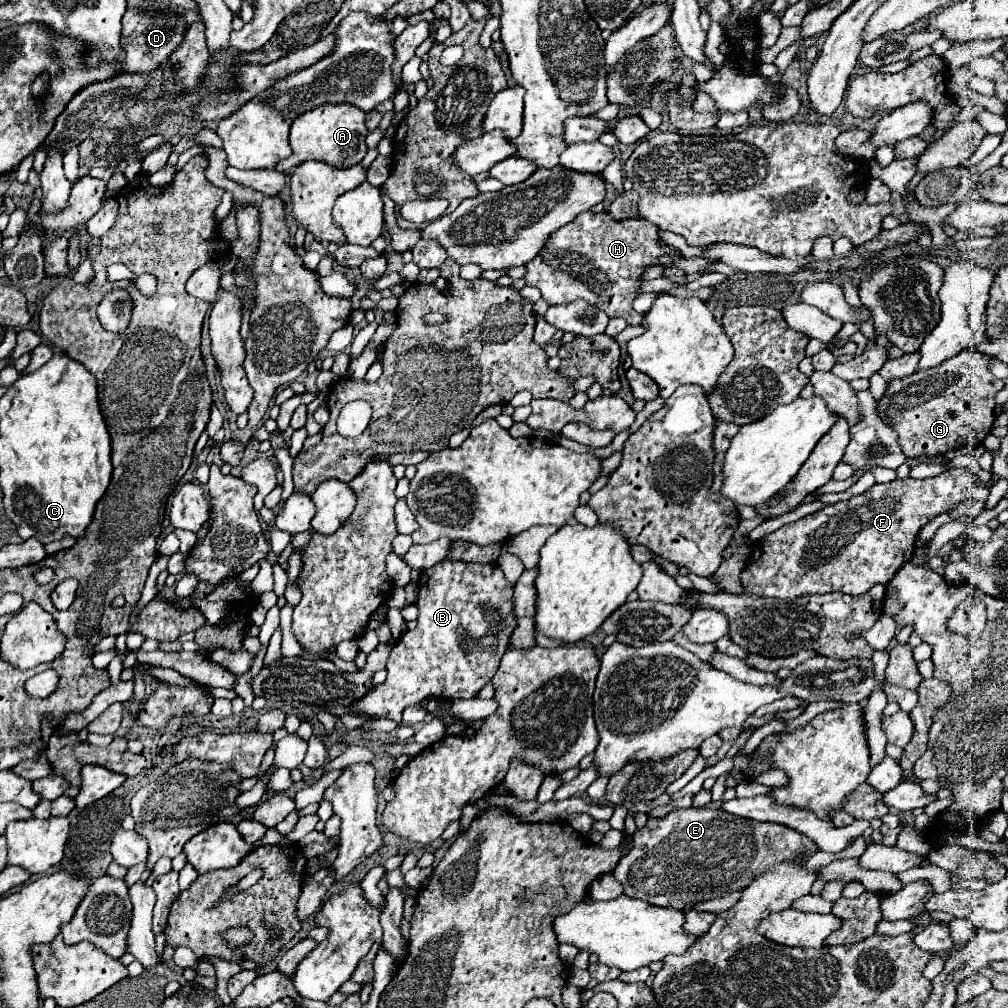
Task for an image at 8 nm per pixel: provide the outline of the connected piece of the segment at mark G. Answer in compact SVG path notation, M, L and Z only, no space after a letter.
M966 349L940 367L916 371L906 379L888 383L886 395L878 401L878 415L892 419L892 427L908 459L916 455L934 457L962 445L974 447L986 439L996 419L996 393L1004 389L1004 381L990 373L990 361L990 355Z

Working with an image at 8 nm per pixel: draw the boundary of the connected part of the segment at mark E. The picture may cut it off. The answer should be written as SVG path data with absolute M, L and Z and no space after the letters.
M688 807L672 811L664 819L650 819L644 829L636 831L632 851L626 857L622 857L612 875L624 887L624 895L628 897L650 901L658 907L690 909L694 903L722 897L730 891L742 891L746 885L752 883L756 875L764 873L774 863L796 859L800 855L812 857L816 851L818 847L806 835L790 827L734 817L722 809Z

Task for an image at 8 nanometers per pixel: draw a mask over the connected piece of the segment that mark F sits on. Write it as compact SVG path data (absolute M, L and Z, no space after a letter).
M960 467L944 471L930 479L894 479L890 483L876 483L866 493L856 495L848 501L840 501L836 505L828 505L818 513L812 513L800 521L780 527L778 531L770 533L760 543L754 543L752 555L746 561L746 567L740 575L744 593L754 593L760 597L776 597L776 599L798 599L804 595L814 593L848 593L848 595L862 595L870 591L874 585L886 585L894 573L914 557L914 543L918 531L936 515L950 511L958 505L960 499L970 495L968 487L972 469Z

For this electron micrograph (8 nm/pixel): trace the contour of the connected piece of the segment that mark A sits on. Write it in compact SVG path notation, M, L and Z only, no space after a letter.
M322 105L318 109L302 113L302 117L296 117L290 127L290 147L292 155L278 163L278 171L288 173L292 167L304 163L304 161L324 161L334 167L352 167L360 163L368 151L366 145L366 115L360 113L356 105Z

